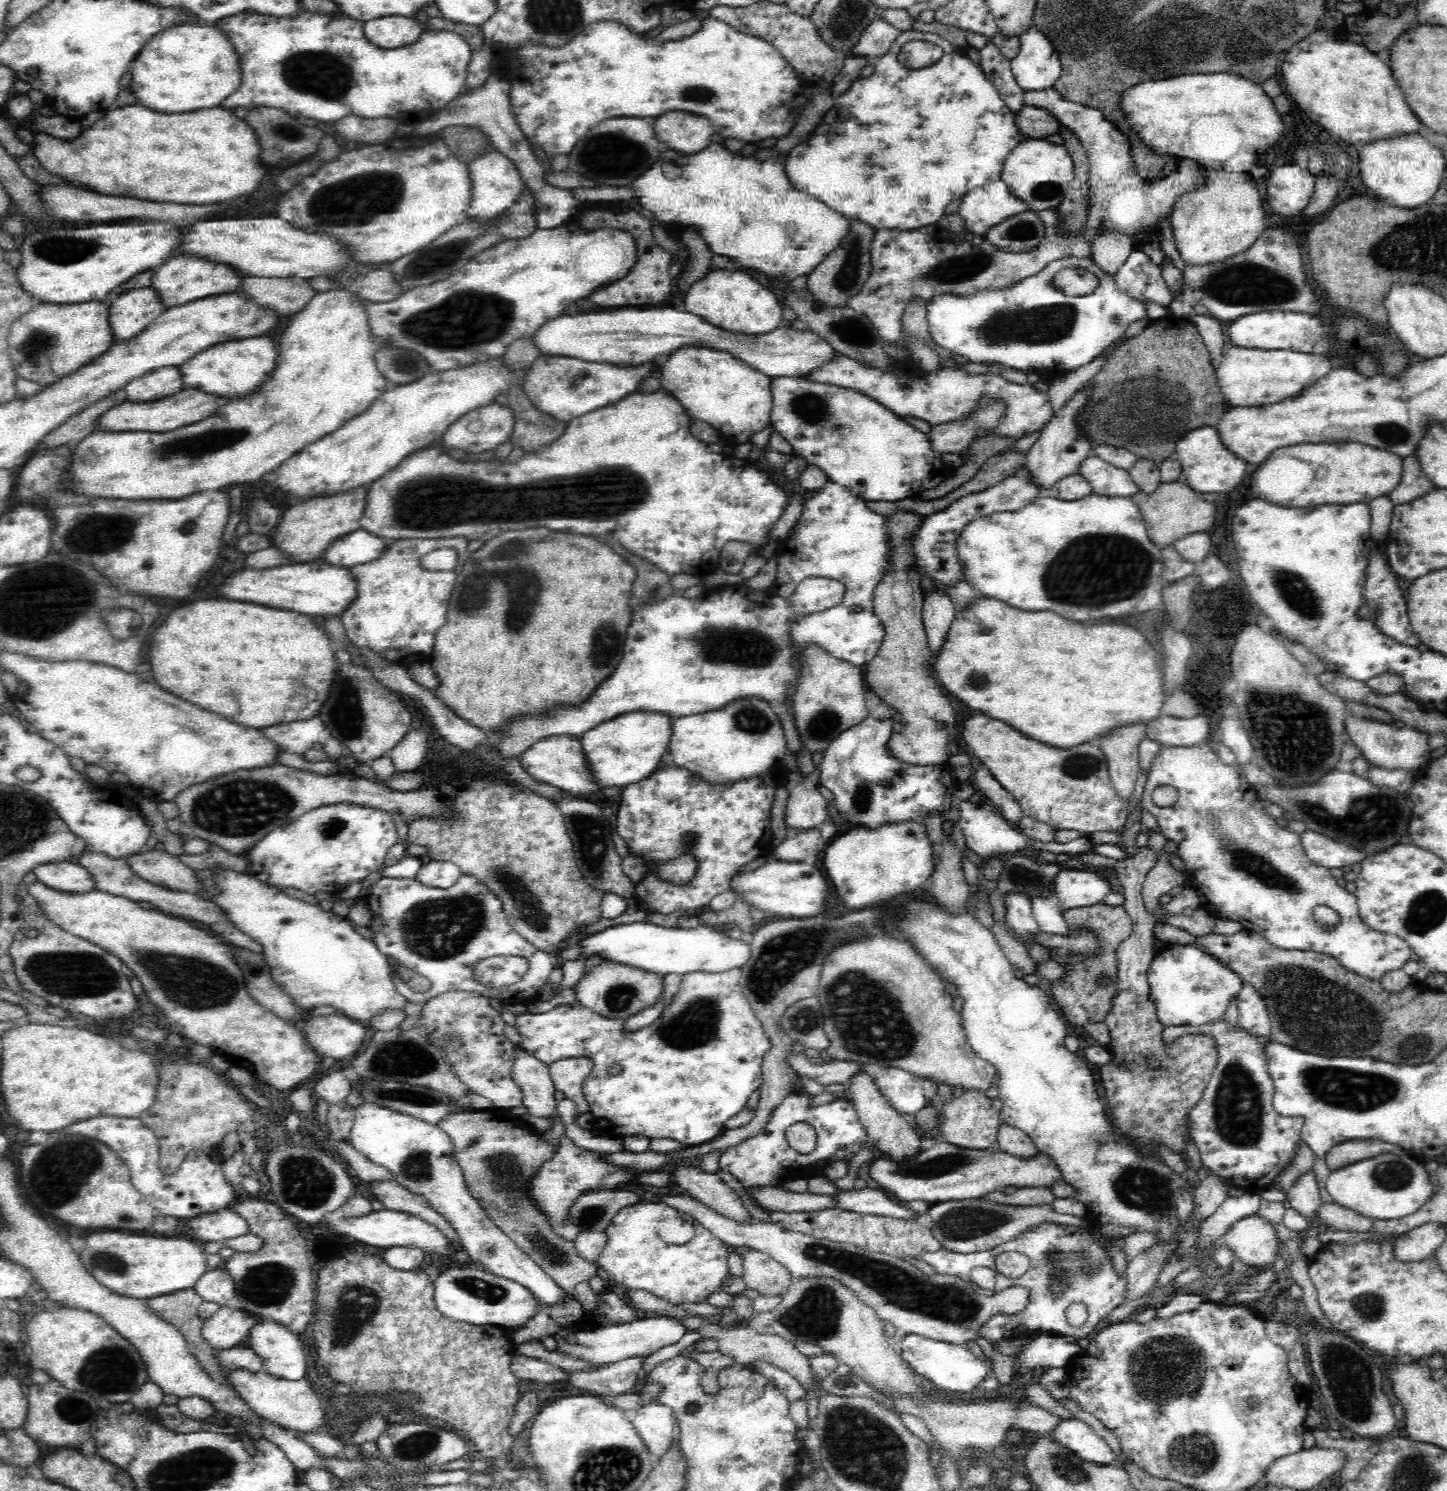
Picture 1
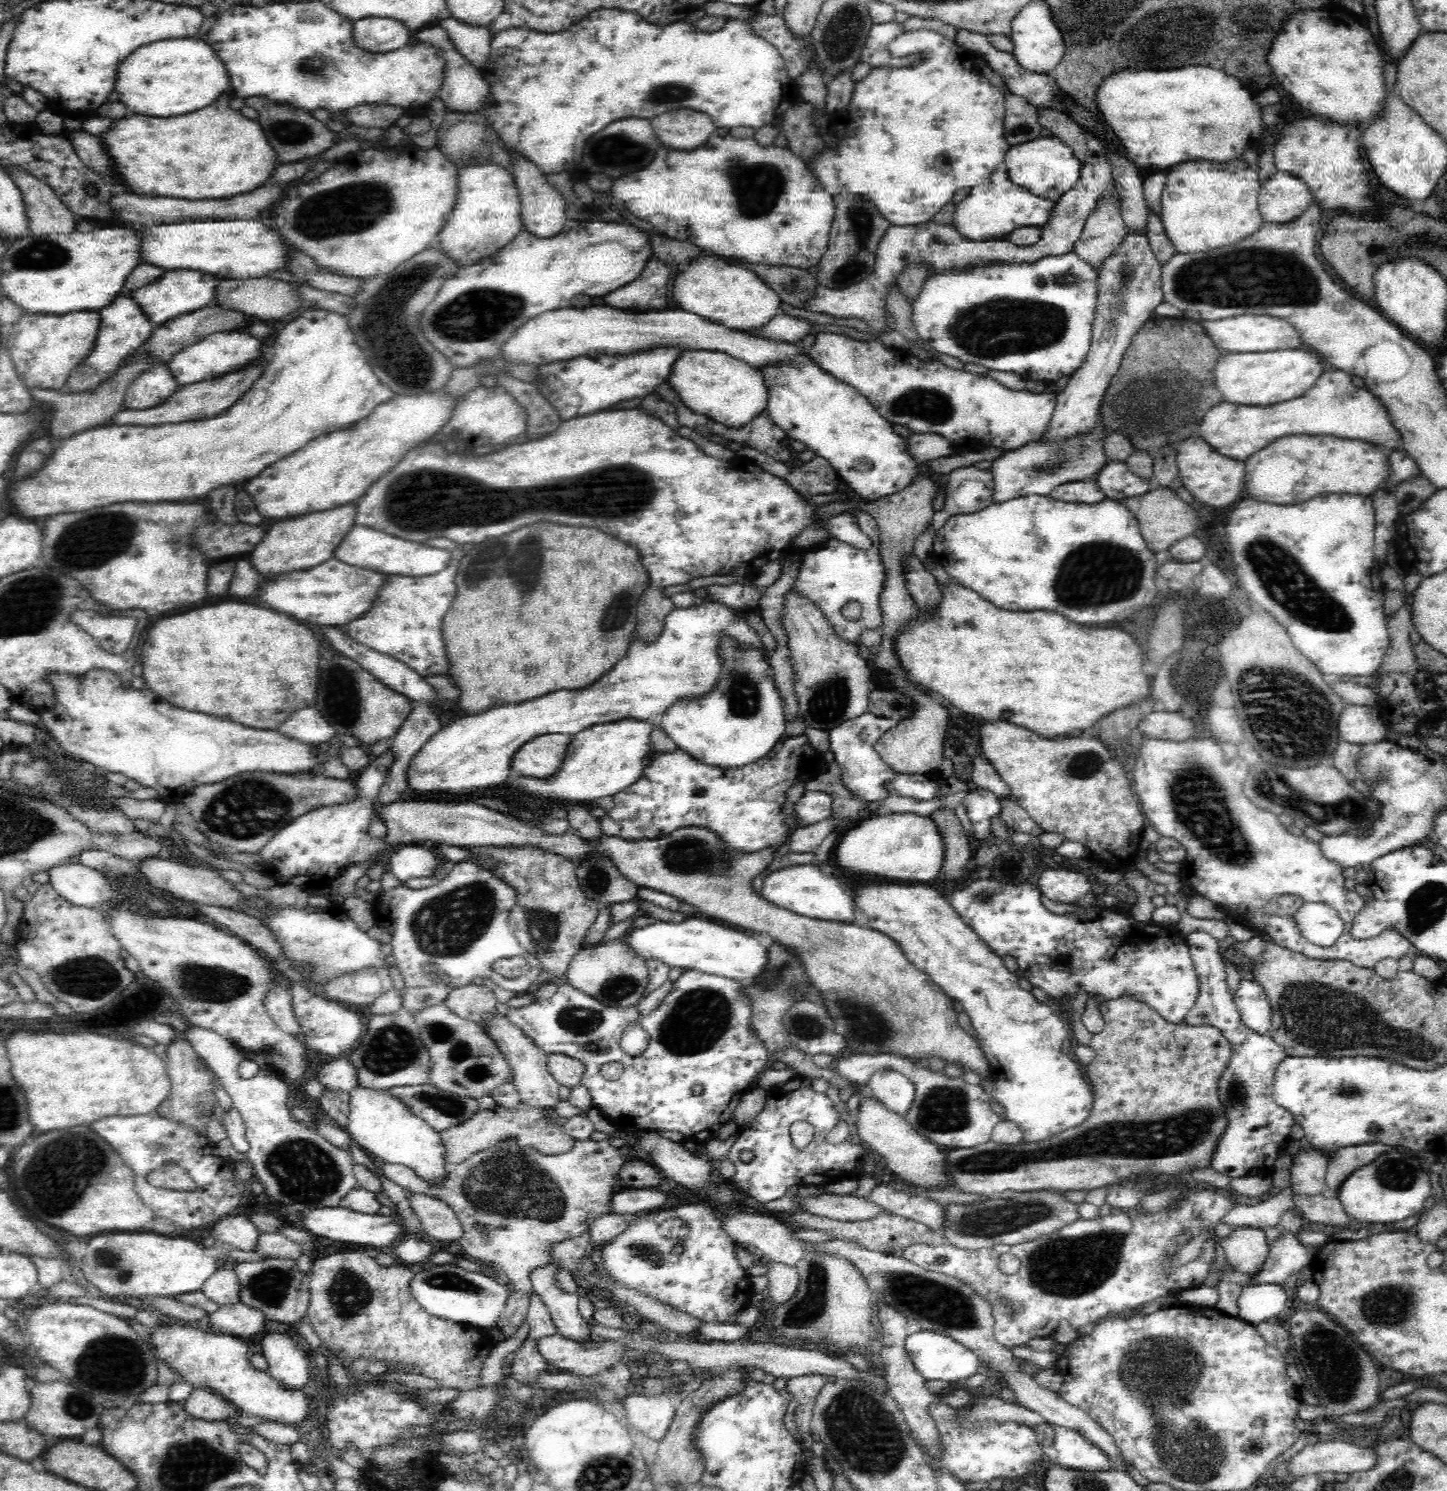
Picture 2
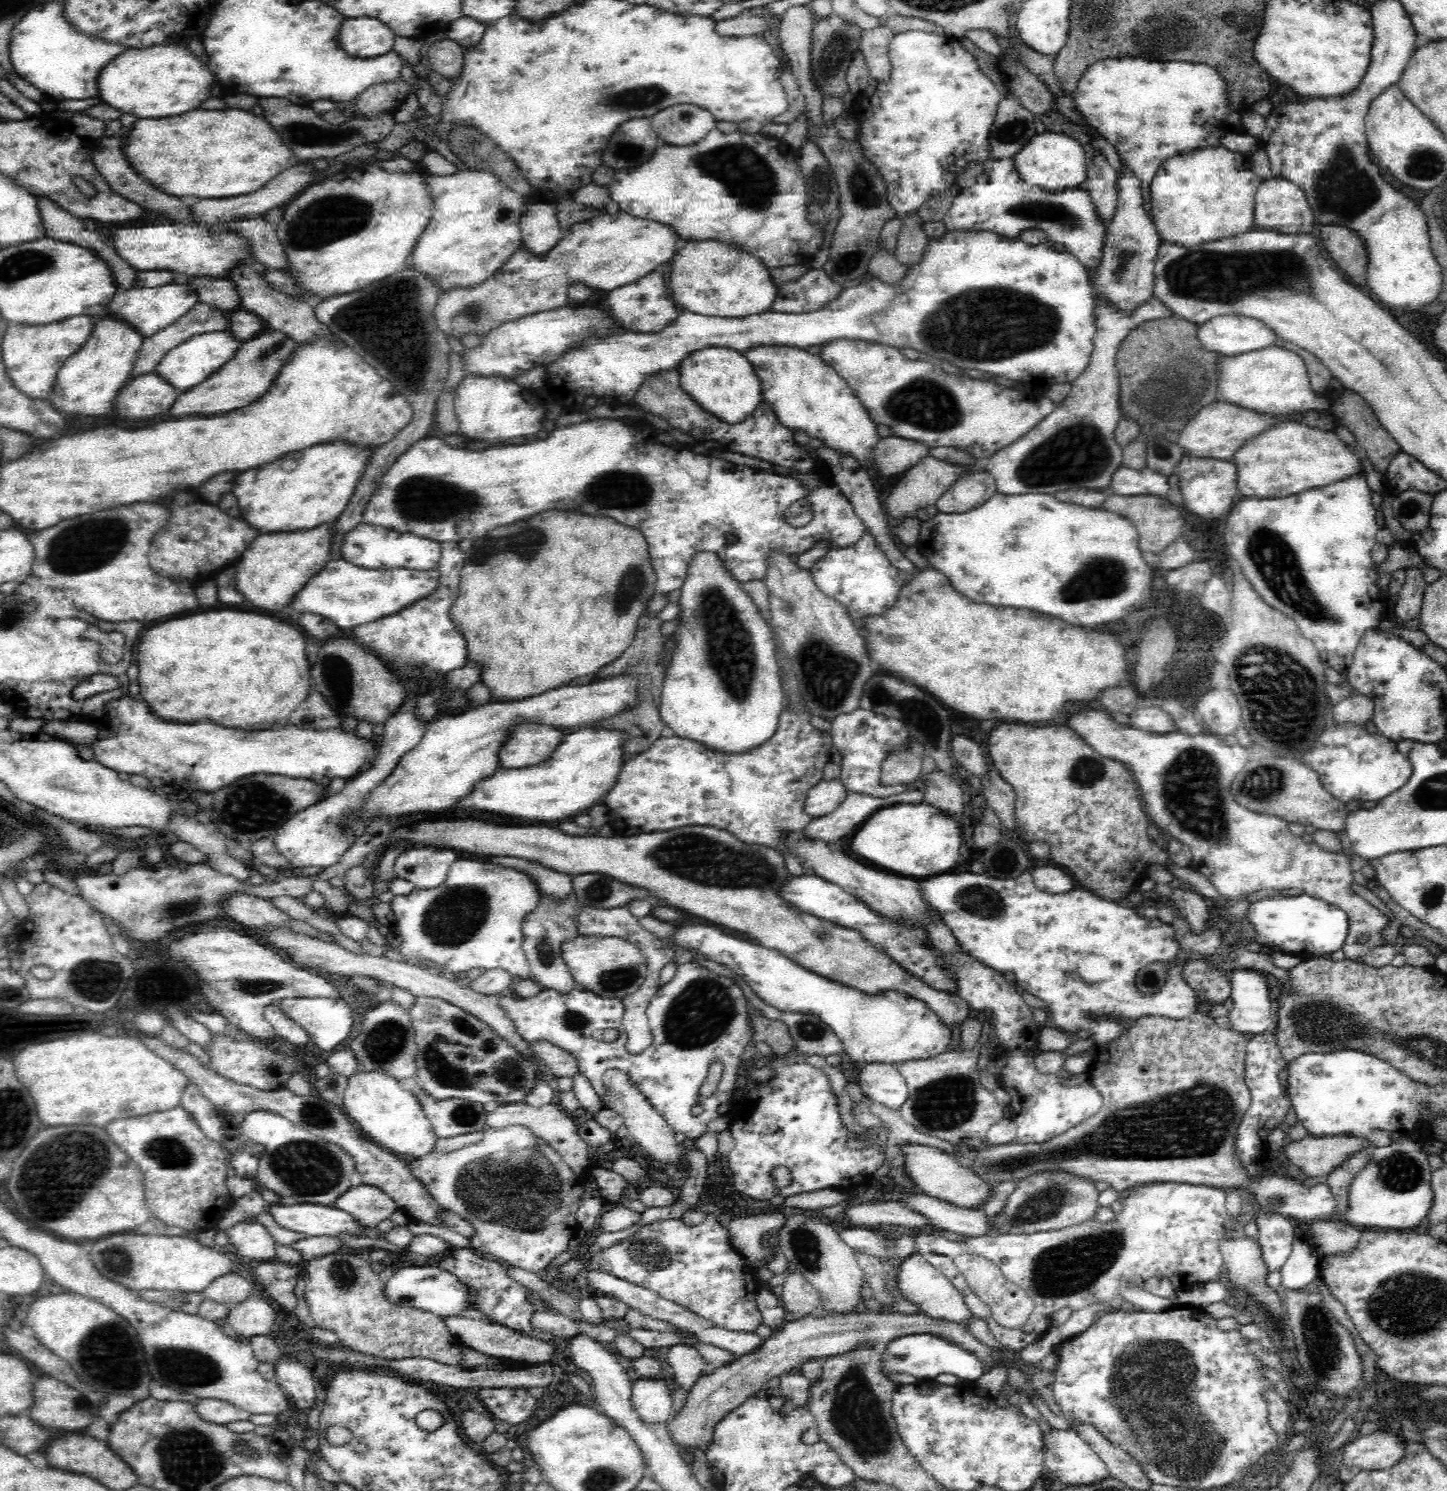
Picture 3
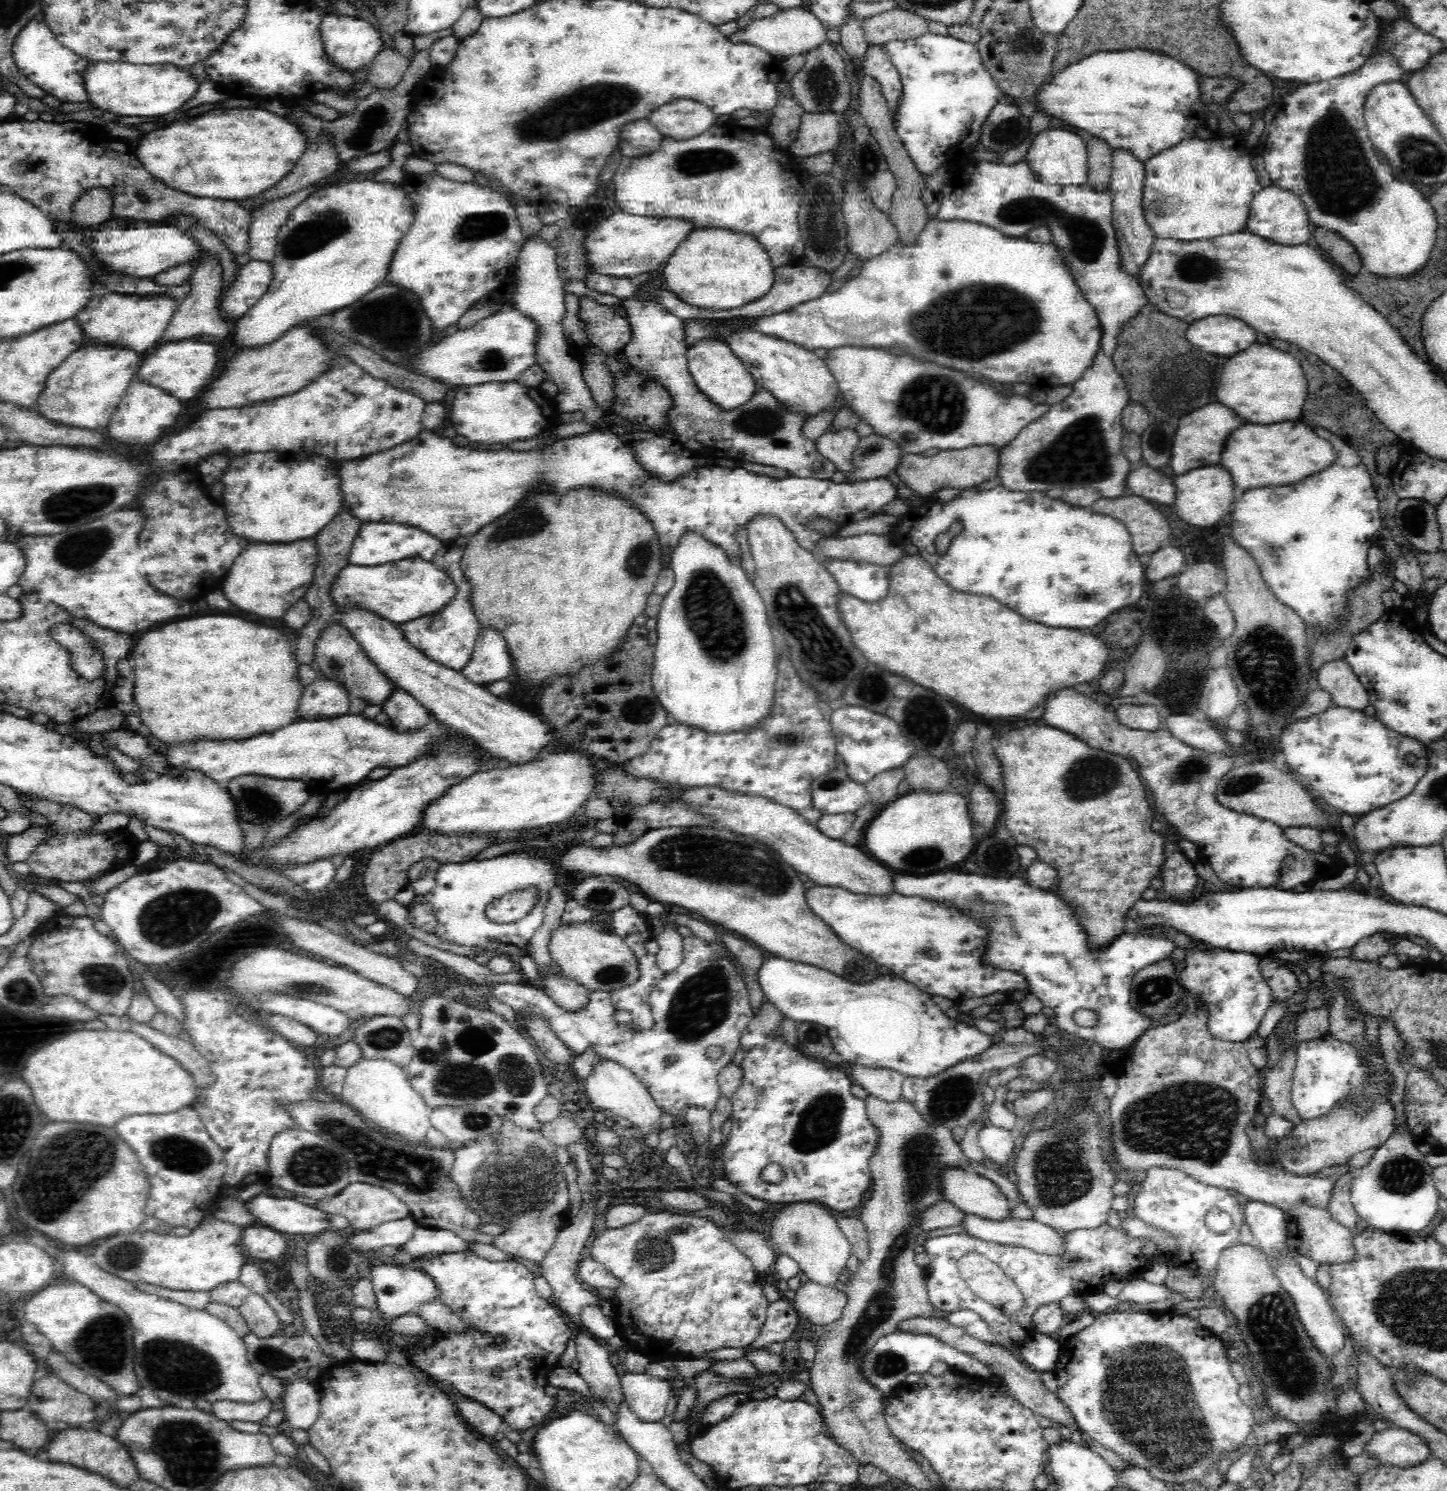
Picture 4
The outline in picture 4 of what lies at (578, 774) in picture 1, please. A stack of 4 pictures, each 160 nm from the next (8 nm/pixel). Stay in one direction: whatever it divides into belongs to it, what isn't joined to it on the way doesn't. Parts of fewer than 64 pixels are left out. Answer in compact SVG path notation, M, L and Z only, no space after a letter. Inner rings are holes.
M359 607L344 610L340 617L340 624L350 628L361 649L389 680L404 688L430 714L434 714L434 720L440 720L446 728L474 739L492 757L500 758L503 764L530 764L552 747L552 743L548 742L548 738L552 738L552 734L548 734L548 726L544 726L537 716L532 716L528 708L516 708L514 704L486 692L484 685L470 681L460 671L424 656L407 641L397 623Z

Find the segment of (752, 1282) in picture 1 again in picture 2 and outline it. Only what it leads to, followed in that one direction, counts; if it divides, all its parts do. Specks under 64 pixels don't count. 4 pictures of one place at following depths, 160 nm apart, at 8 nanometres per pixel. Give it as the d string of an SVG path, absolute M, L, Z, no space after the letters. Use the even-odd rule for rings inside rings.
M764 1262L766 1272L764 1275L768 1279L766 1289L771 1300L777 1304L786 1302L796 1286L798 1286L799 1270L780 1262Z

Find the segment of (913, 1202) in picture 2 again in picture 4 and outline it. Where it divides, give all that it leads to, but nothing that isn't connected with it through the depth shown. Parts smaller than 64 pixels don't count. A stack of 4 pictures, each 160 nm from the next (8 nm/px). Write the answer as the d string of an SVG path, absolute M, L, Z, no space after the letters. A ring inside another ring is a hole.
M965 1214L962 1228L974 1238L1002 1245L1025 1246L1040 1254L1058 1254L1064 1250L1061 1233L1034 1220L1008 1218L990 1221Z

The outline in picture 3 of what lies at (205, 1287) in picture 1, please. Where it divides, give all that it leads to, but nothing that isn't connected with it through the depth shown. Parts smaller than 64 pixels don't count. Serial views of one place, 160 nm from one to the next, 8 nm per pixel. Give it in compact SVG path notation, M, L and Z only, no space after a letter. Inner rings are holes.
M222 1274L216 1278L201 1293L203 1298L213 1300L218 1304L233 1306L244 1302L250 1292L250 1282L238 1274Z

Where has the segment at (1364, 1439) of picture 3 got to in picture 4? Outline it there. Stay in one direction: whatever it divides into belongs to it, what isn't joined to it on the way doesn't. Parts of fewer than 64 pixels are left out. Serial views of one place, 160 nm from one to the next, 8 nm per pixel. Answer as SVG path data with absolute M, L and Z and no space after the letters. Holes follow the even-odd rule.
M1387 1428L1375 1433L1364 1452L1380 1465L1398 1467L1400 1470L1420 1465L1431 1457L1424 1438L1402 1428Z

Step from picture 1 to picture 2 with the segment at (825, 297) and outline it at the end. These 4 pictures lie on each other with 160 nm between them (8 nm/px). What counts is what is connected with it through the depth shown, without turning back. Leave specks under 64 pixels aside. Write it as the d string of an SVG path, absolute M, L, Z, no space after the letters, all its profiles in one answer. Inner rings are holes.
M854 193L836 194L833 199L836 214L833 218L828 250L817 264L815 279L817 285L840 290L859 283L872 272L880 238L889 224L888 219L884 219L872 205L872 201L864 201L864 198Z

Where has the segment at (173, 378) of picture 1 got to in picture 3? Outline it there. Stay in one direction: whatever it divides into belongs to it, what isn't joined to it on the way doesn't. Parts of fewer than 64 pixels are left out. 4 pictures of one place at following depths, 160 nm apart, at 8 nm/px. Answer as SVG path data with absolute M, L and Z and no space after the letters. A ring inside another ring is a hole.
M155 371L130 379L118 393L118 414L126 422L152 420L156 414L168 412L178 398L176 390L168 386Z

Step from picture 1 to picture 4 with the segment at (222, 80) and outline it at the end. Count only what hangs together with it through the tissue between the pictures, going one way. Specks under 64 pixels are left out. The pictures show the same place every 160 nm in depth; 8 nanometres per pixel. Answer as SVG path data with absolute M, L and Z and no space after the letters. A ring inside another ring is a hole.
M95 62L83 72L83 84L92 105L120 116L164 116L178 110L186 100L198 92L196 76L169 62L136 65L131 62Z

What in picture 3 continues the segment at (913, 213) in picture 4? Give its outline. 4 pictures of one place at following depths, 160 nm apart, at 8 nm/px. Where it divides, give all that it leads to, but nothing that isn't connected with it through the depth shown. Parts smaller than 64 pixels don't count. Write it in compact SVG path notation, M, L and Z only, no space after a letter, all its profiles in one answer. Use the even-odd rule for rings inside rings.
M906 215L901 219L901 231L895 246L895 258L908 270L924 258L925 248L929 242L922 231L923 220L916 215Z

